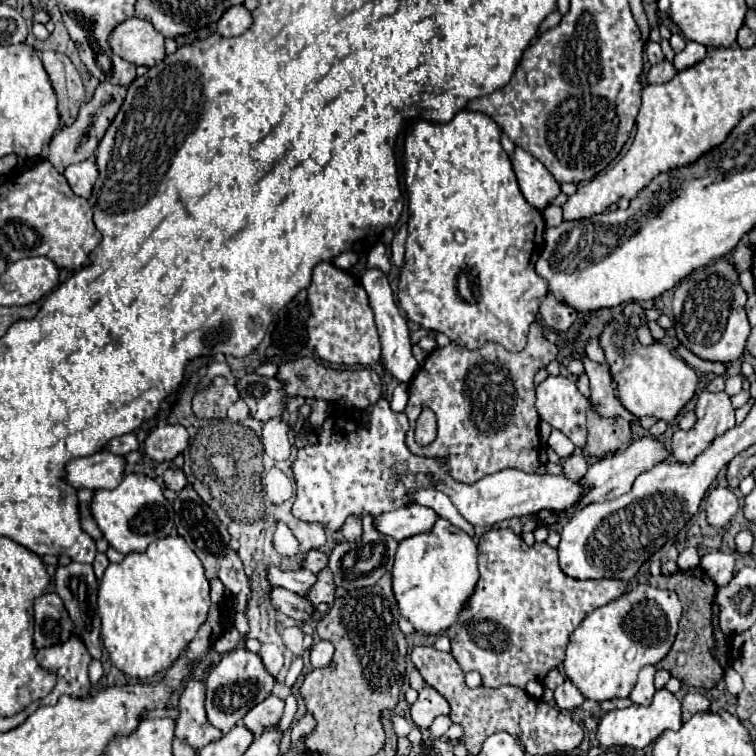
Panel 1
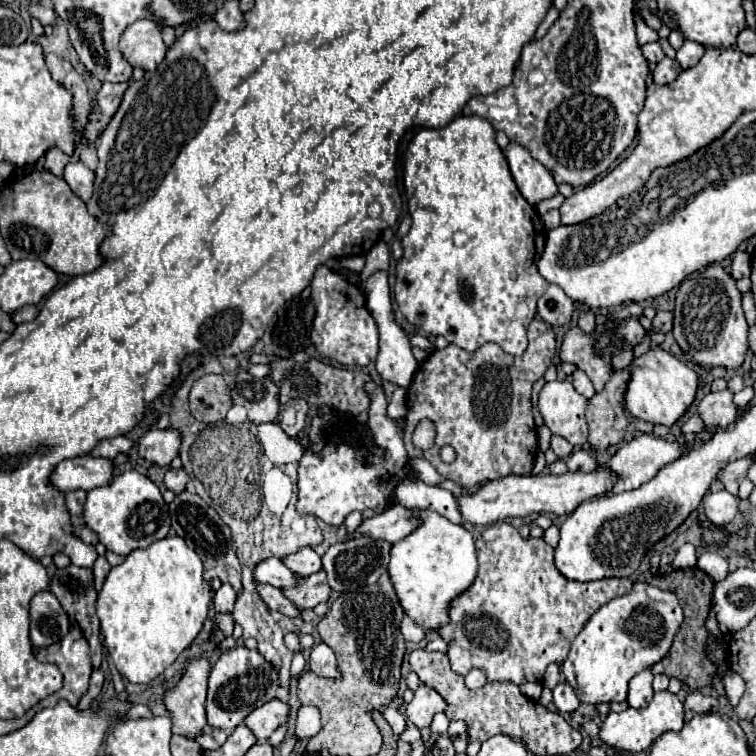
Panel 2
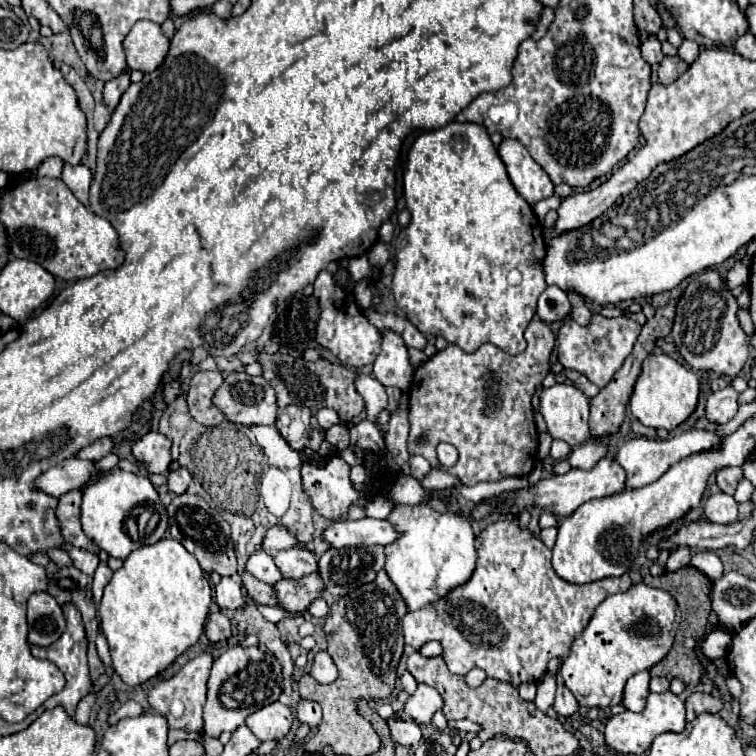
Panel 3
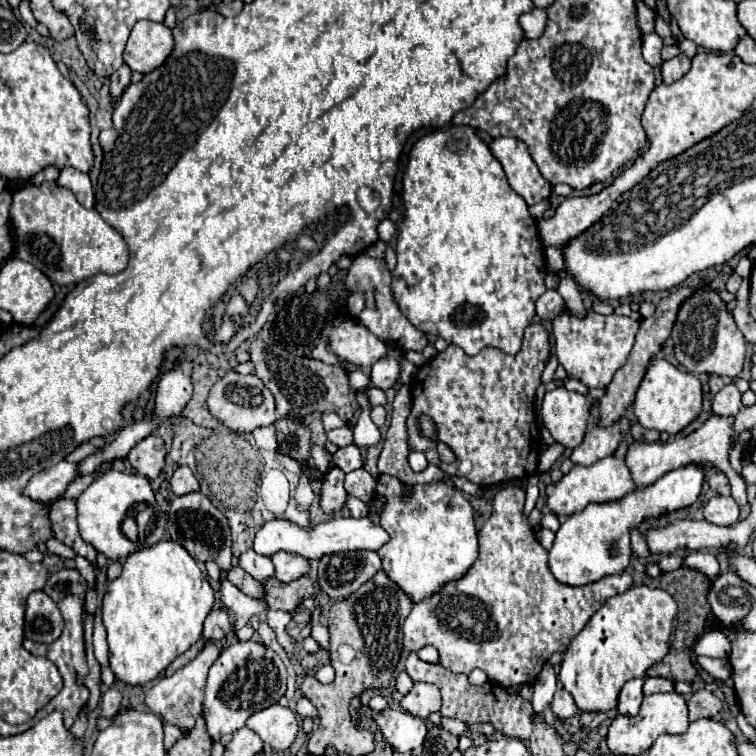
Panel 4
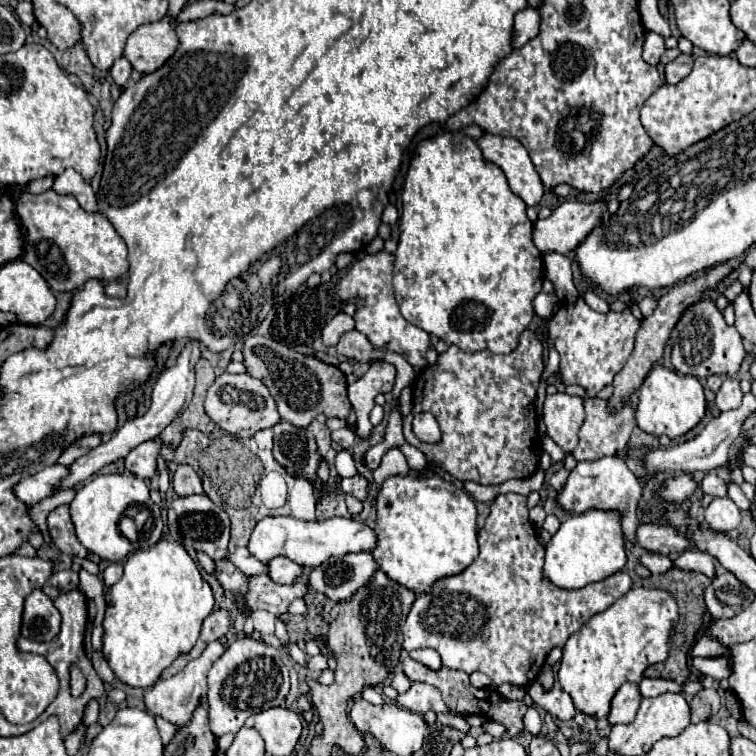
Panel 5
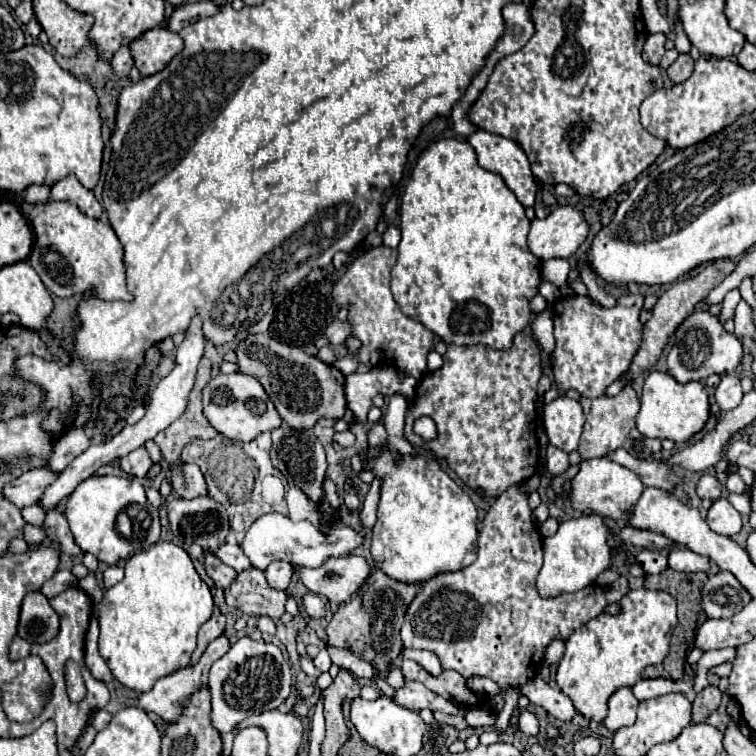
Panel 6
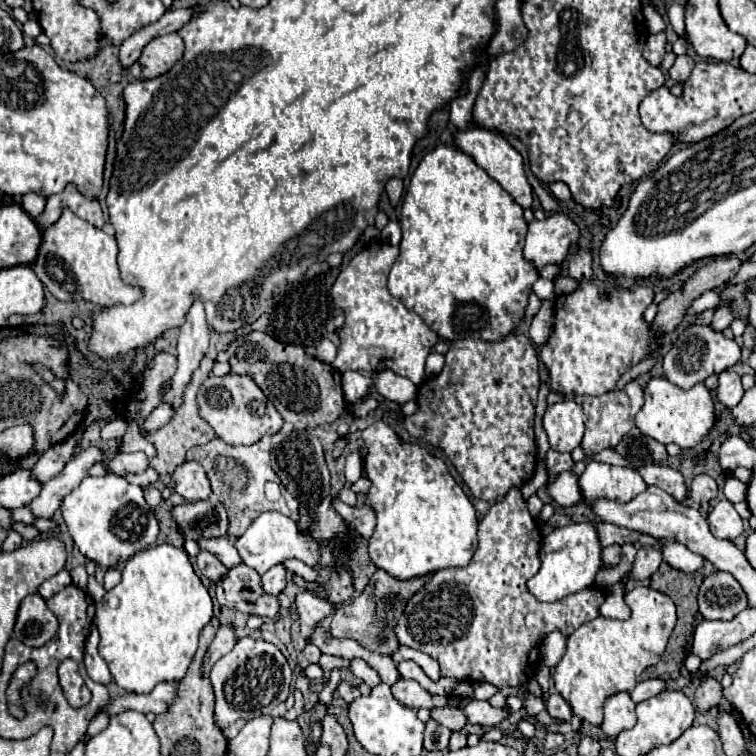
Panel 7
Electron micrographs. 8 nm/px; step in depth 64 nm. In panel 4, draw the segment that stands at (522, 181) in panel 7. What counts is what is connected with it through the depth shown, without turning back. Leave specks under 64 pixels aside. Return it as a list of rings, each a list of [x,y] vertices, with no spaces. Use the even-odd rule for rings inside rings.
[[[494,138],[488,142],[488,148],[492,156],[502,164],[512,190],[520,194],[528,206],[534,206],[552,194],[552,186],[538,172],[522,140]]]

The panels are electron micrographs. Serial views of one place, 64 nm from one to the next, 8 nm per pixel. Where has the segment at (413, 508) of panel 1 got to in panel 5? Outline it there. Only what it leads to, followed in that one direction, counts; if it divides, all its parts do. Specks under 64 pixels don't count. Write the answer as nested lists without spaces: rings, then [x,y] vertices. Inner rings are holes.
[[[268,516],[268,518],[262,518],[254,526],[250,534],[250,542],[248,542],[248,552],[262,564],[268,564],[276,556],[286,556],[304,568],[316,568],[332,556],[364,552],[364,550],[372,550],[374,546],[376,546],[374,530],[352,518],[330,518],[324,522],[300,522],[300,520],[294,520],[292,516]]]

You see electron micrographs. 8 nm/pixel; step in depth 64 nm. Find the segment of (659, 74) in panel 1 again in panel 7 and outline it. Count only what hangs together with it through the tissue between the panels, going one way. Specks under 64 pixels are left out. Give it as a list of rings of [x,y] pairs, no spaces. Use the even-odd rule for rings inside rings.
[[[684,54],[684,56],[678,56],[678,58],[676,58],[676,62],[674,62],[674,66],[670,68],[668,74],[670,74],[672,80],[684,82],[684,80],[690,76],[692,68],[694,68],[694,60],[692,60],[688,54]]]

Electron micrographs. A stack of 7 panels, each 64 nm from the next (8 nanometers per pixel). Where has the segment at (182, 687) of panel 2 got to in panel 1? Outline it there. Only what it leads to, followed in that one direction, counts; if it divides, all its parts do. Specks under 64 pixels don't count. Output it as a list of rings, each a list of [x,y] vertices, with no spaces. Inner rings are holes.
[[[190,676],[184,682],[184,688],[174,704],[178,710],[176,718],[176,736],[180,740],[186,740],[194,748],[204,748],[210,742],[220,740],[224,734],[214,728],[204,710],[204,698],[206,698],[206,684],[200,678]]]

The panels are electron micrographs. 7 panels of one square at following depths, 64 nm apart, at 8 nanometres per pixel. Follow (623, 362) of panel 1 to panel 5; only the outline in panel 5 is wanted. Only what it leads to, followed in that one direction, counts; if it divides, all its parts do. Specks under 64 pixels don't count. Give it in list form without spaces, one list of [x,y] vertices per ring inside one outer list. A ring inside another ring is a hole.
[[[654,366],[648,372],[640,388],[640,398],[636,408],[636,422],[640,430],[644,430],[646,434],[668,436],[676,440],[682,438],[686,432],[690,432],[694,426],[698,426],[704,414],[706,414],[706,398],[698,378],[682,376],[664,366]]]

